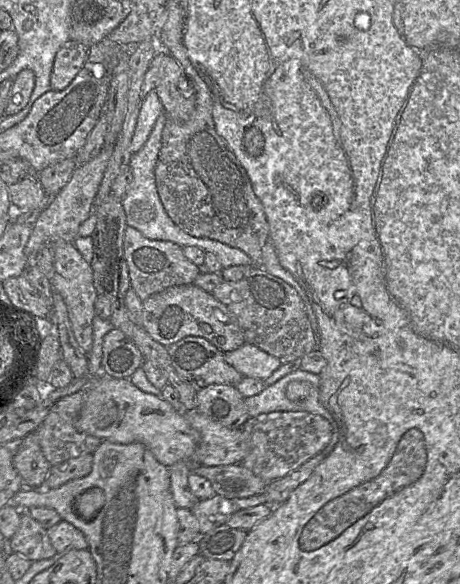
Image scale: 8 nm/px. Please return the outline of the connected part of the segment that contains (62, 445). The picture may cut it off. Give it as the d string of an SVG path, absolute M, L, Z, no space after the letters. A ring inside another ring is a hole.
M86 389L61 398L49 409L47 416L37 428L37 437L41 451L51 466L63 463L69 459L85 454L93 454L102 440L86 433L80 432L75 427L75 421L84 403Z

